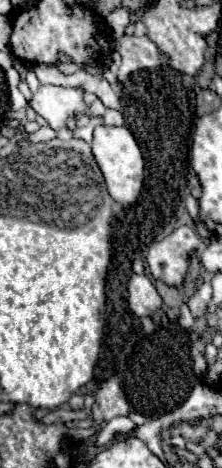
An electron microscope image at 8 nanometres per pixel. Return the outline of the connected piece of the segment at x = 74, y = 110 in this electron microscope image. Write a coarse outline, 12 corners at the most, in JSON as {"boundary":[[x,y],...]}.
{"boundary":[[42,85],[30,105],[54,131],[90,115],[84,89]]}

